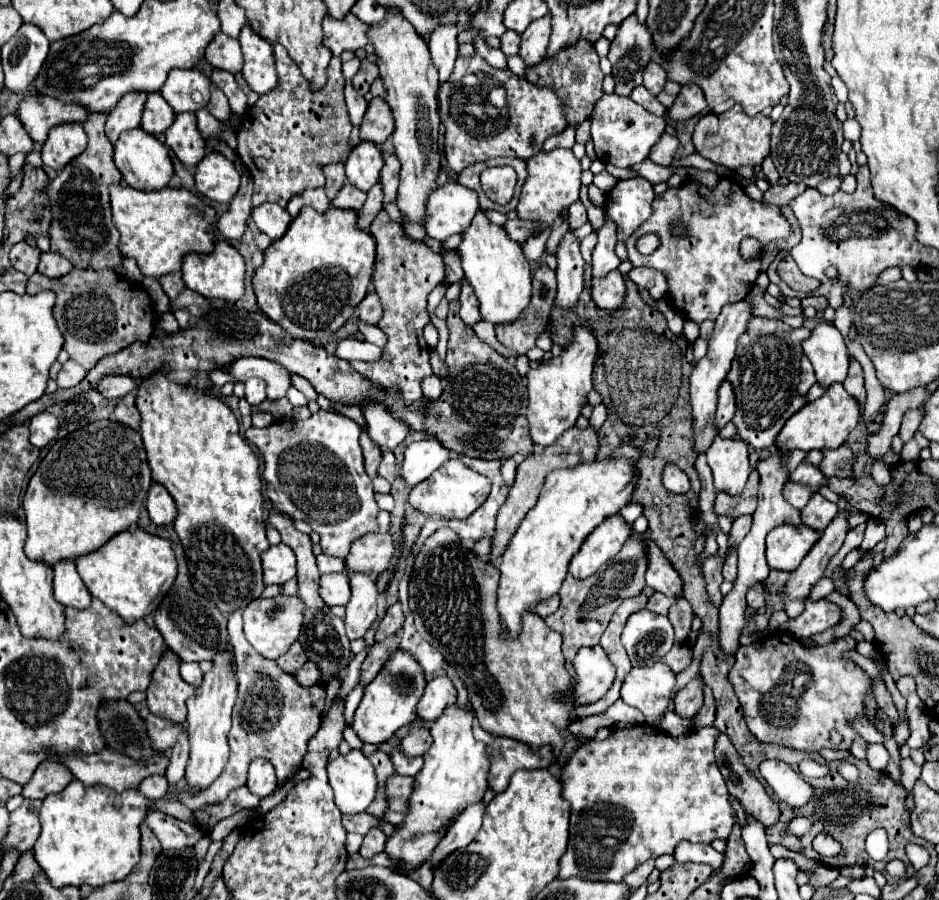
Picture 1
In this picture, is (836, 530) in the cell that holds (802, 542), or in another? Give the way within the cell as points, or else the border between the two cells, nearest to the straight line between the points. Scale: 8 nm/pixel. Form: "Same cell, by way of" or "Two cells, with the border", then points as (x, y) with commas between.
Two cells, with the border (790, 574), (804, 561), (805, 555), (809, 553), (811, 547), (819, 540), (820, 534)

